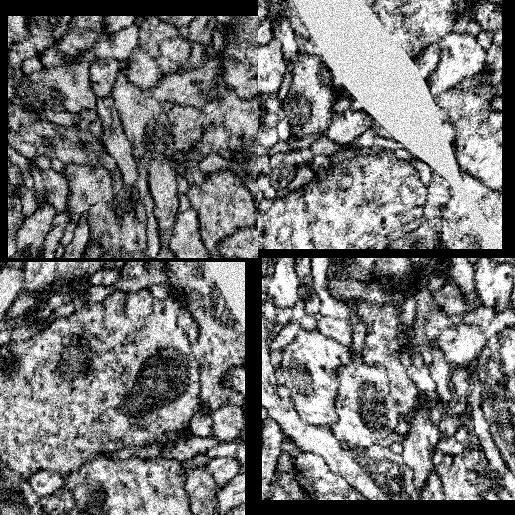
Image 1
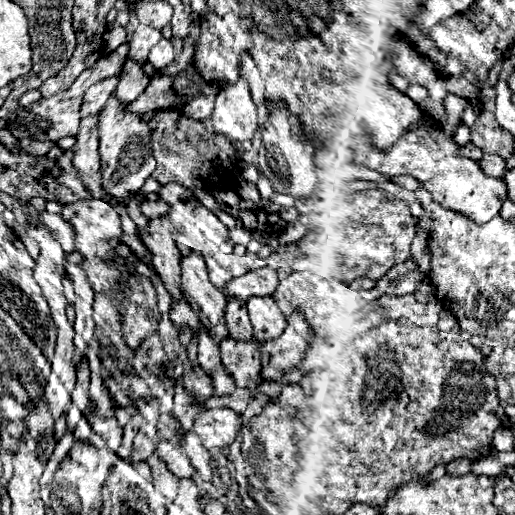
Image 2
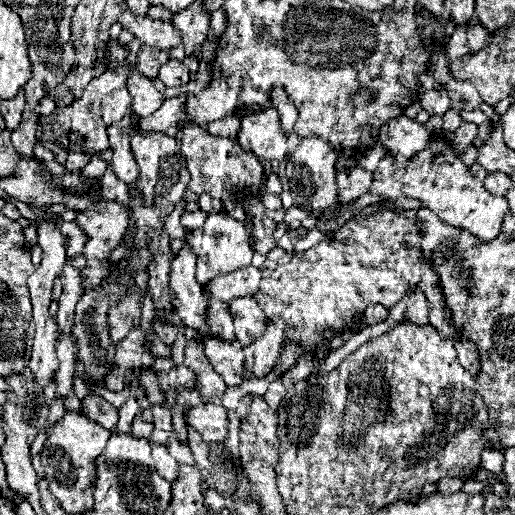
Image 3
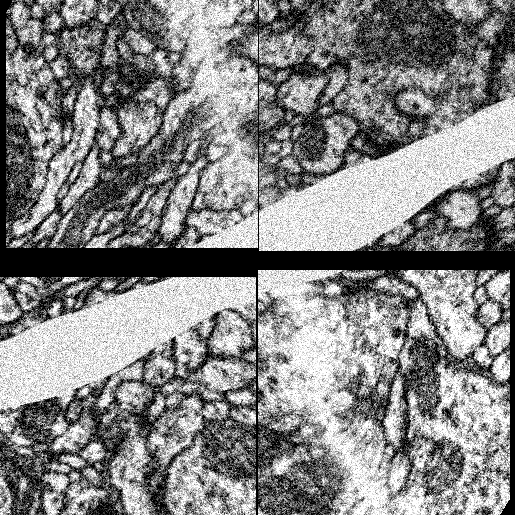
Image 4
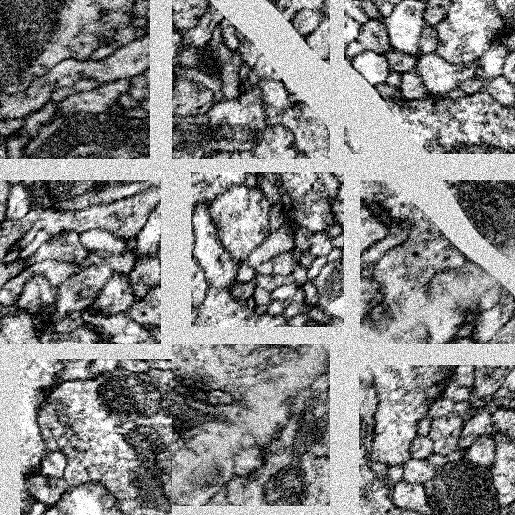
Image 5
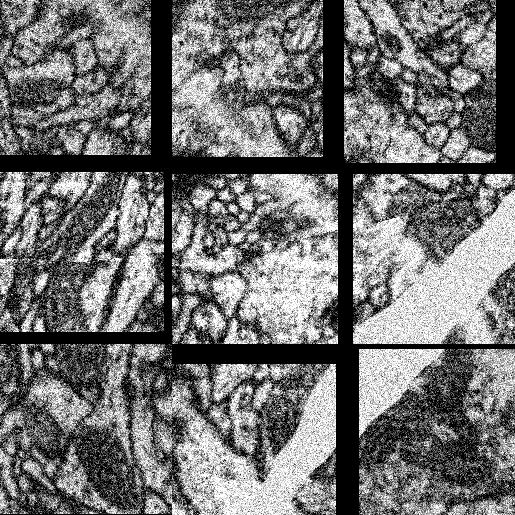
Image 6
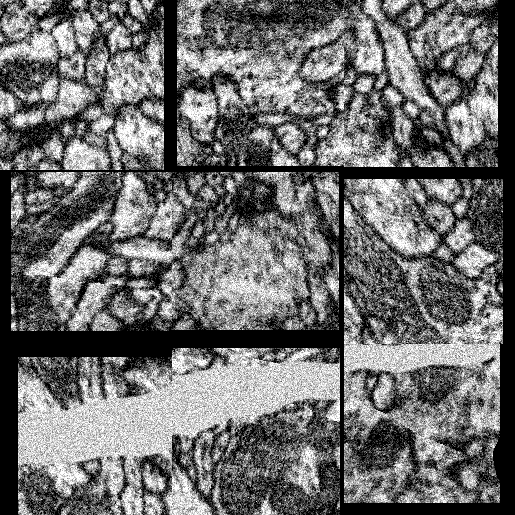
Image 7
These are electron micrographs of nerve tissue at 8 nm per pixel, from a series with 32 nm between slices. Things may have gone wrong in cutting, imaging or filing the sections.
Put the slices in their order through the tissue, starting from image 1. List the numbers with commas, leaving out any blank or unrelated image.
1, 2, 3, 4, 5, 6, 7

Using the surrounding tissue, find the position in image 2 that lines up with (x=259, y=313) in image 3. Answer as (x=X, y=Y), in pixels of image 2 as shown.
(x=276, y=311)

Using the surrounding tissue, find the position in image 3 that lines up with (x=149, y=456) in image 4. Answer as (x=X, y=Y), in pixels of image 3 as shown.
(x=256, y=480)

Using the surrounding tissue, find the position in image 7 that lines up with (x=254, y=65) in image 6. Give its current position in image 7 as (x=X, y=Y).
(x=256, y=91)

